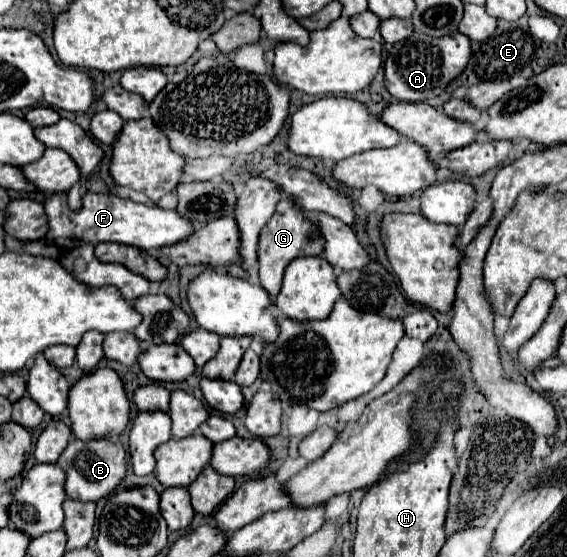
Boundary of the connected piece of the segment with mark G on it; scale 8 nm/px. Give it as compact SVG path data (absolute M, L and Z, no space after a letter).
M282 196L280 202L276 204L276 212L274 212L272 220L260 232L260 240L258 240L260 286L270 294L272 300L280 292L282 274L284 274L284 268L288 266L290 260L294 260L298 256L318 256L318 254L322 254L322 236L318 234L318 230L314 230L314 226L310 226L310 222L306 222L304 216L306 216L306 212L298 210L294 206L294 202L290 202L290 198Z

